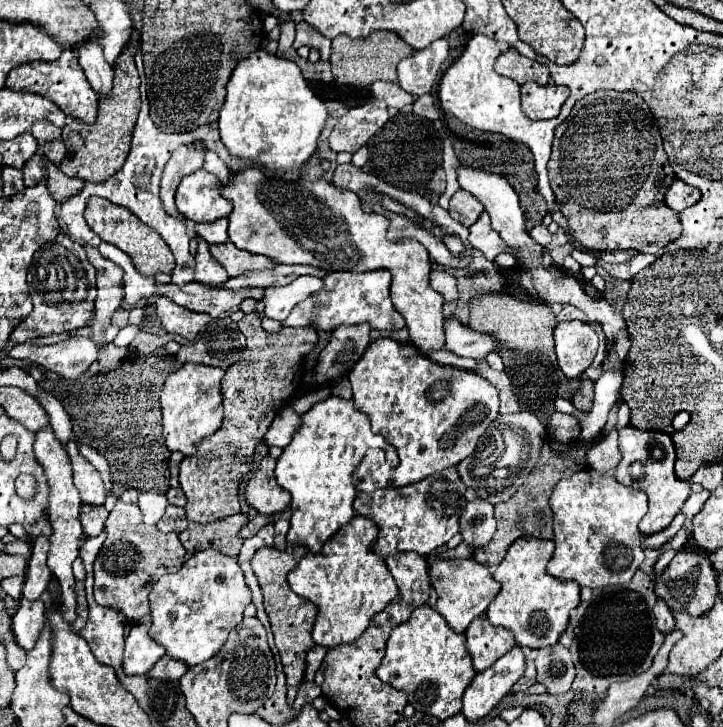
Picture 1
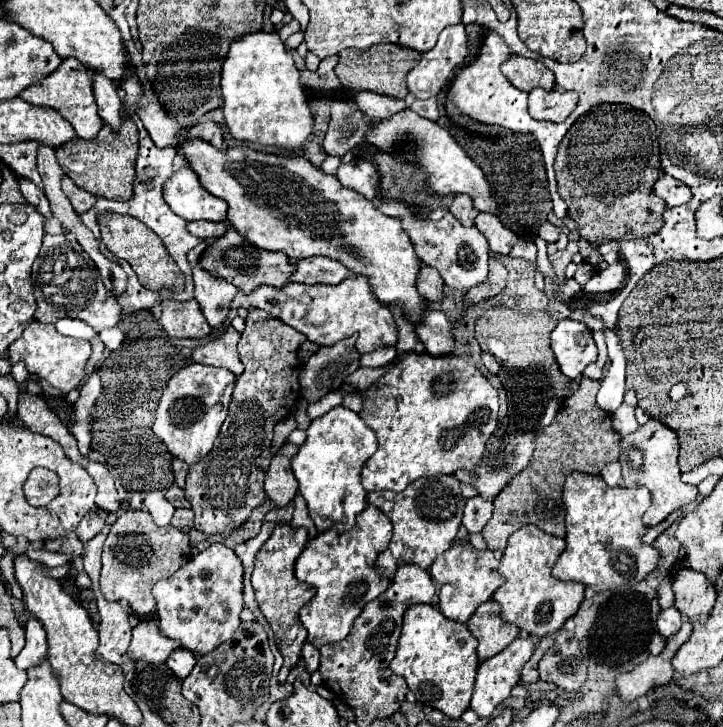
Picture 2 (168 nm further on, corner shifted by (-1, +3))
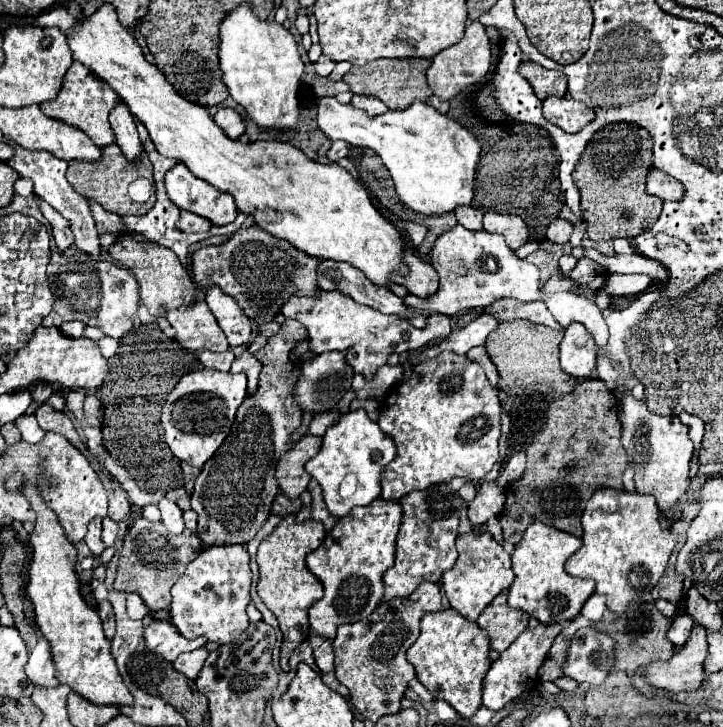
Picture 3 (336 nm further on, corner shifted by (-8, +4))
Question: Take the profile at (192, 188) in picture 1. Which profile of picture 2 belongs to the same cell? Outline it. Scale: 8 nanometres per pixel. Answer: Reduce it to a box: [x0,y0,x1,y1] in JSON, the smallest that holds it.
[163,166,227,222]

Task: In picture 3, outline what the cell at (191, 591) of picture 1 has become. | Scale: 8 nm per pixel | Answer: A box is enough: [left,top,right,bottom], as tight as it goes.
[172,545,252,643]

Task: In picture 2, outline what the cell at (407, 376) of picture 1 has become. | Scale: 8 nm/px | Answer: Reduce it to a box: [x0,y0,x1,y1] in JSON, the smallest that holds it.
[361,354,497,492]

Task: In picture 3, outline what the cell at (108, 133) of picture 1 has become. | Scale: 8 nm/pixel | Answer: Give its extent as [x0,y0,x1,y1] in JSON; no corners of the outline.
[66,143,152,215]

